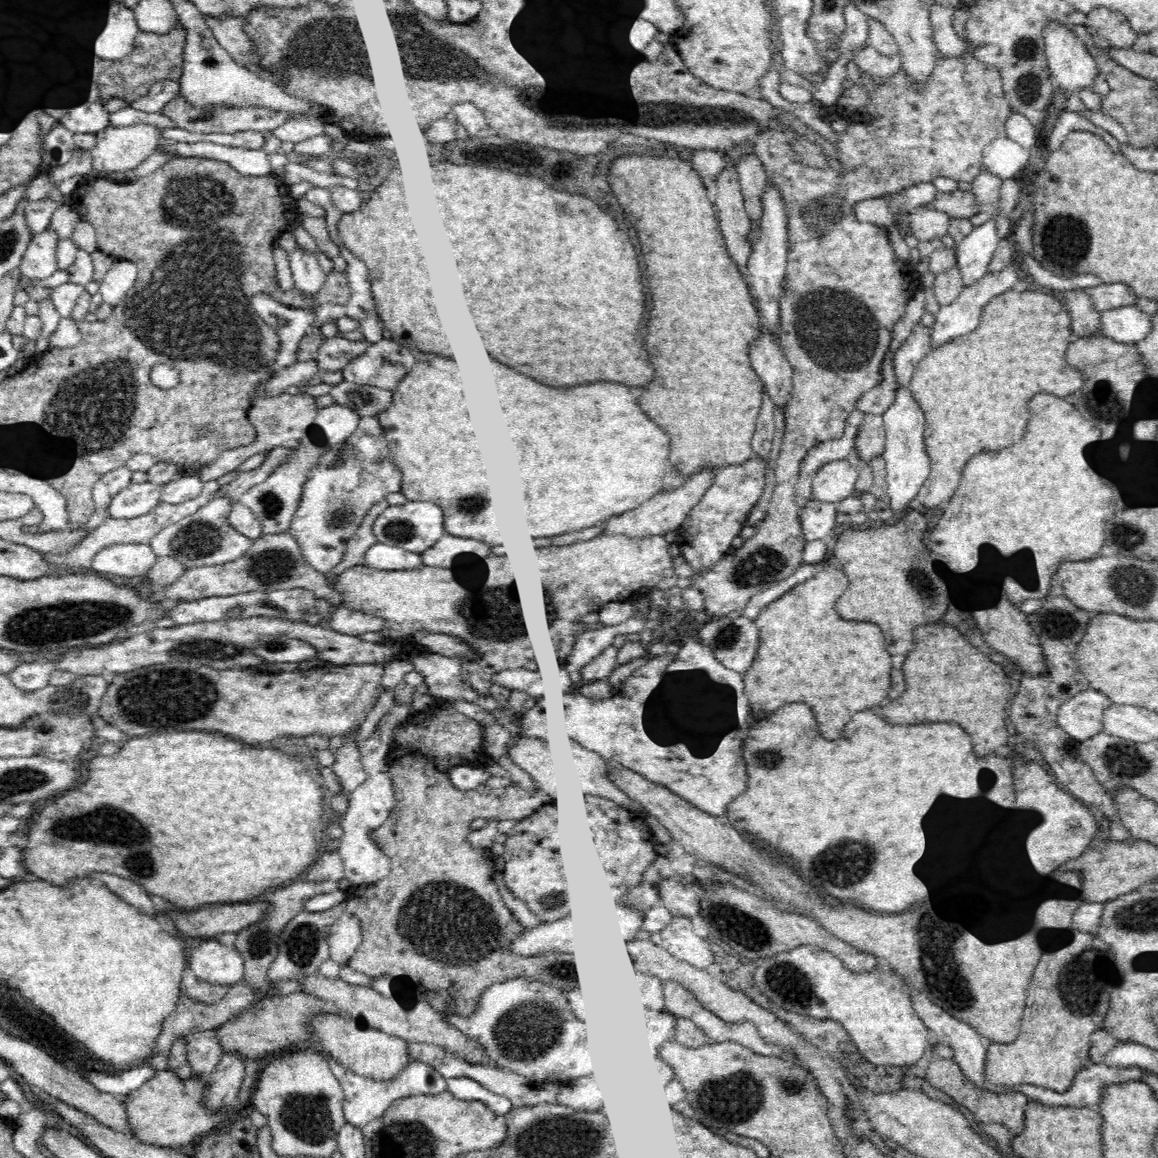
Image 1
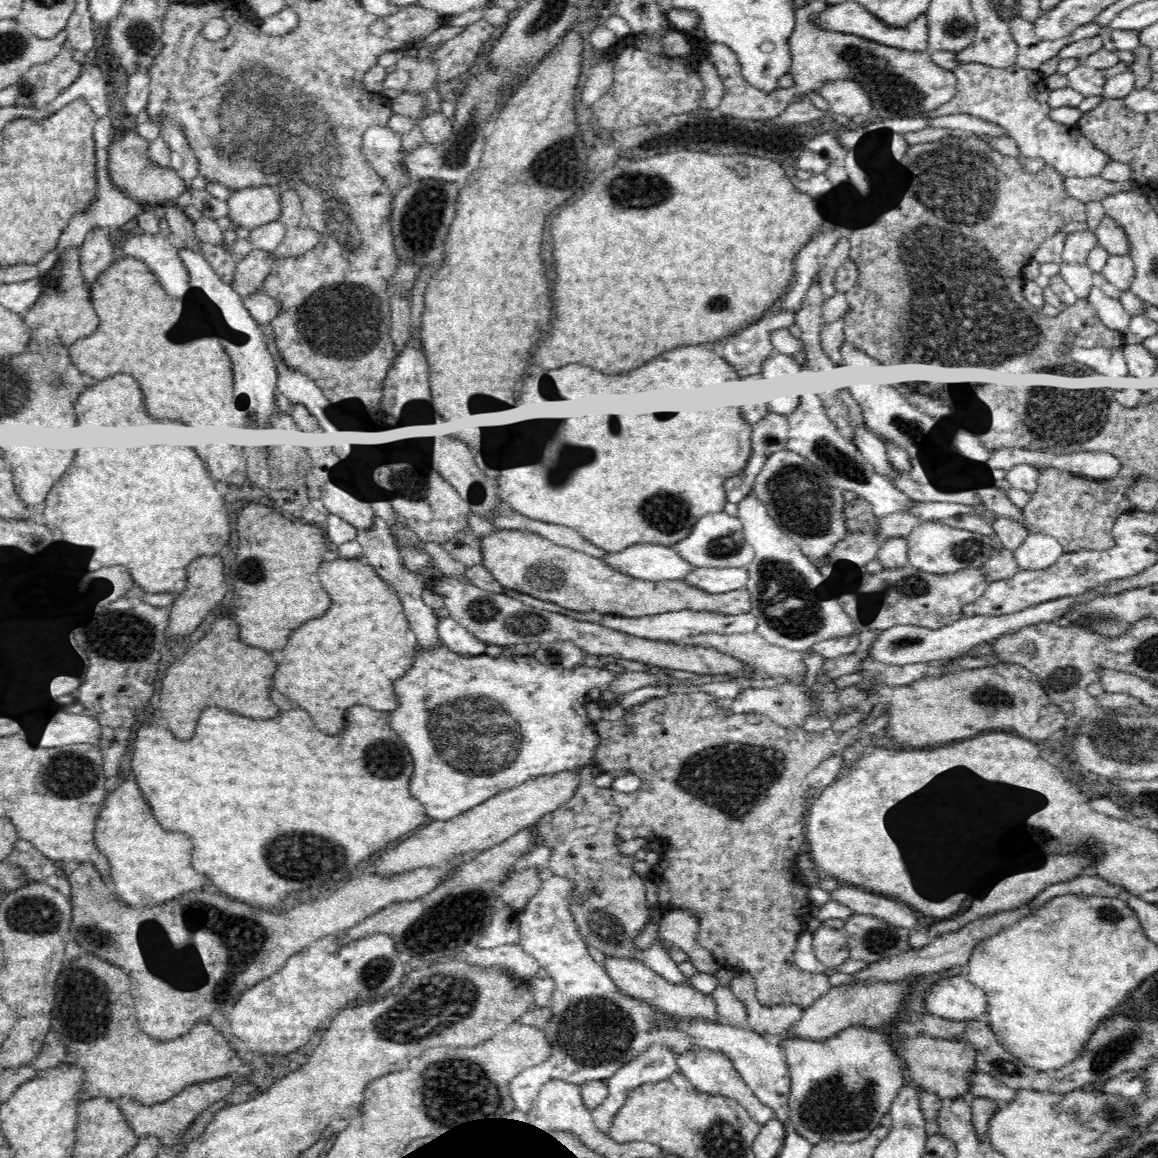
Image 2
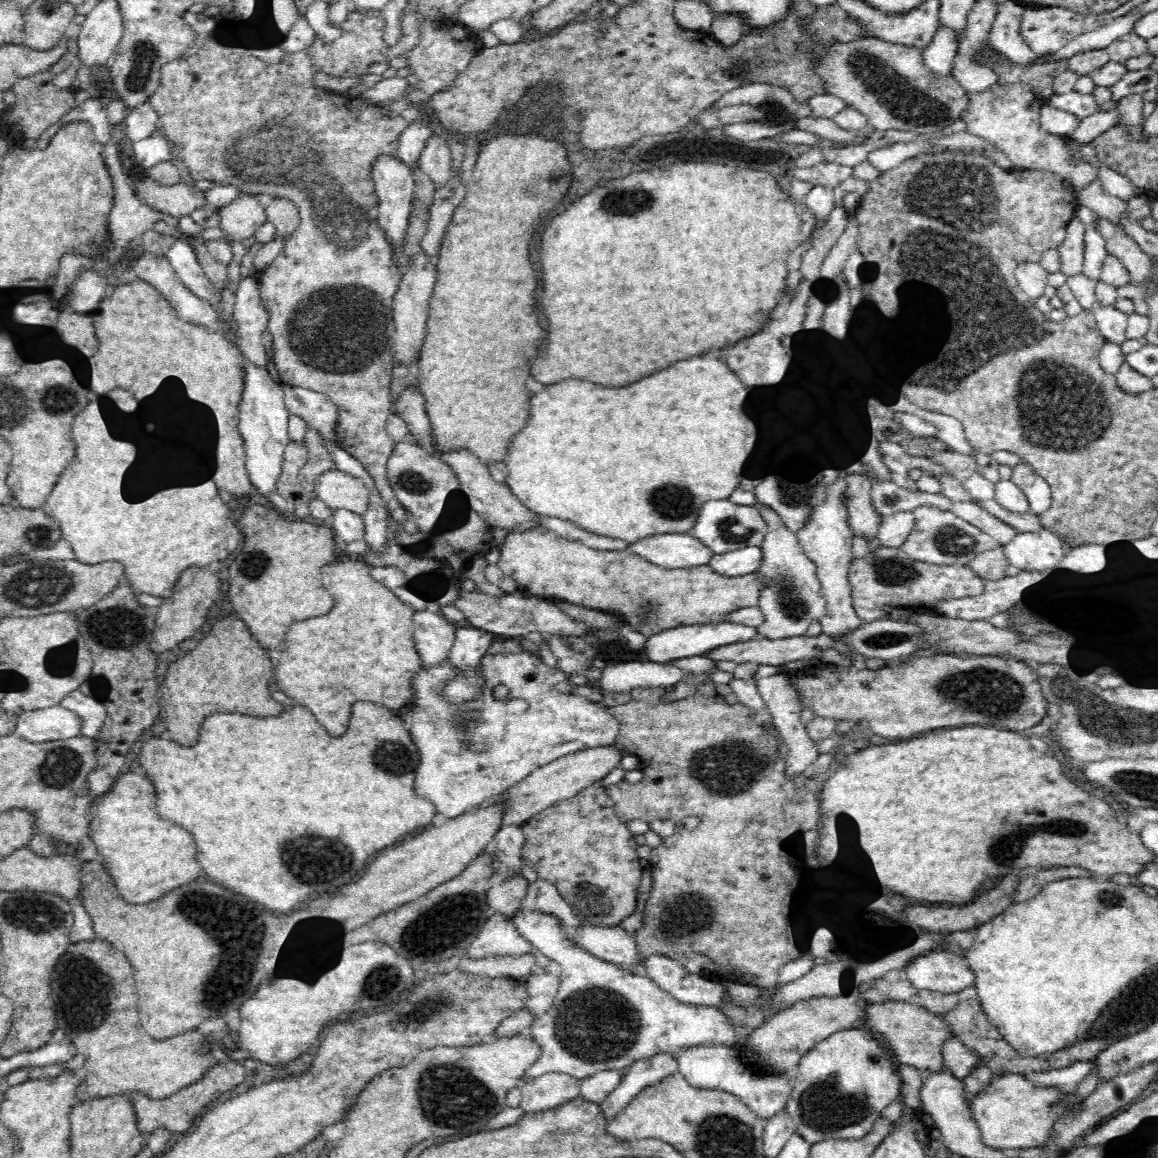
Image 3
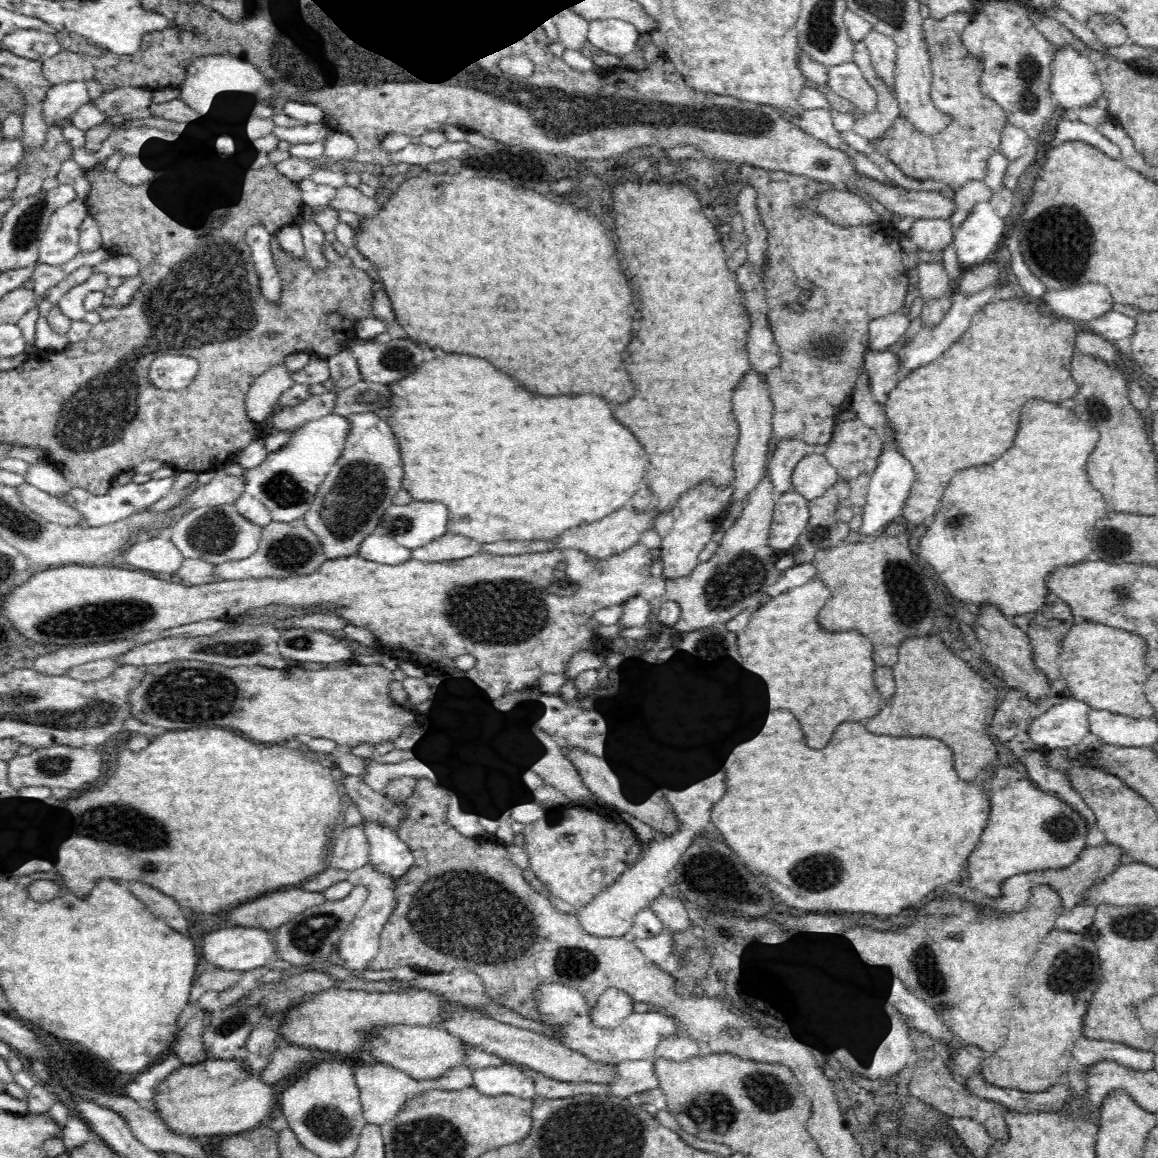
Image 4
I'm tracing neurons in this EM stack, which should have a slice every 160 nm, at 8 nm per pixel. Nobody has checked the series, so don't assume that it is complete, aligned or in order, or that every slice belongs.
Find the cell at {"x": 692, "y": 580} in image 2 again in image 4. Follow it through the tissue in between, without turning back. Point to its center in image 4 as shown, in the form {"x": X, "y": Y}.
{"x": 382, "y": 550}

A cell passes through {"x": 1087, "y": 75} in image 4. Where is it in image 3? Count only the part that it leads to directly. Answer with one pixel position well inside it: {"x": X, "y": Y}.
{"x": 101, "y": 29}

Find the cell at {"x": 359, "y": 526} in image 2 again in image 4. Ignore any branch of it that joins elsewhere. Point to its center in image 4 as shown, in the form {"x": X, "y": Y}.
{"x": 815, "y": 474}

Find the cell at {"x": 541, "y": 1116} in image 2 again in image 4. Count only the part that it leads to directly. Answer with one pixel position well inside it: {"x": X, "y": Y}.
{"x": 636, "y": 1077}

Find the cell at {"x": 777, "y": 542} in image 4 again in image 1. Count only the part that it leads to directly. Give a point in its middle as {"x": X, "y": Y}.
{"x": 817, "y": 520}

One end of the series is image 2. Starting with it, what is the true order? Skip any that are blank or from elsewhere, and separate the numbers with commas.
2, 3, 1, 4

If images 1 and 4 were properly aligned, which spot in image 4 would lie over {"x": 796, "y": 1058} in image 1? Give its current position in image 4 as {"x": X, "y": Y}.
{"x": 775, "y": 1063}

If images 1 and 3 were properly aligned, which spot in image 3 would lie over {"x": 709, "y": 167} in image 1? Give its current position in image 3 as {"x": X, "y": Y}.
{"x": 456, "y": 169}

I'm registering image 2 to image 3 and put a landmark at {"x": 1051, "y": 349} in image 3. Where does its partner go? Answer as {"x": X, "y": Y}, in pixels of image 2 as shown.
{"x": 1051, "y": 344}

